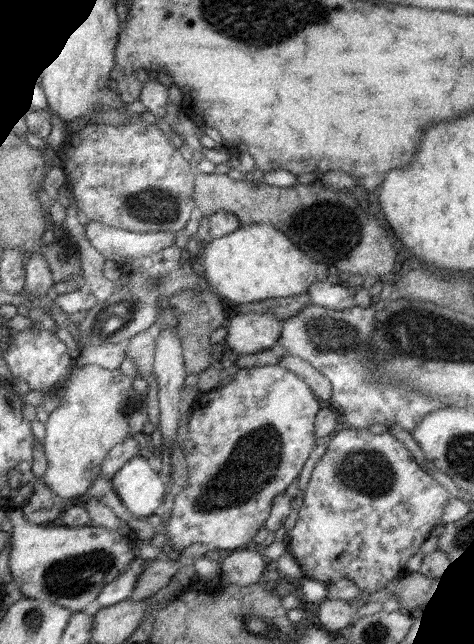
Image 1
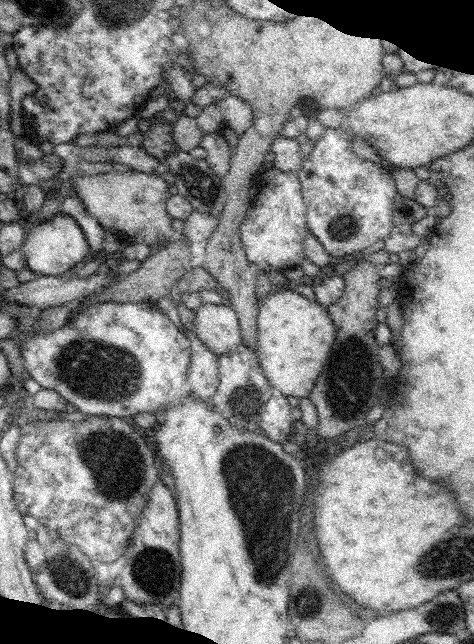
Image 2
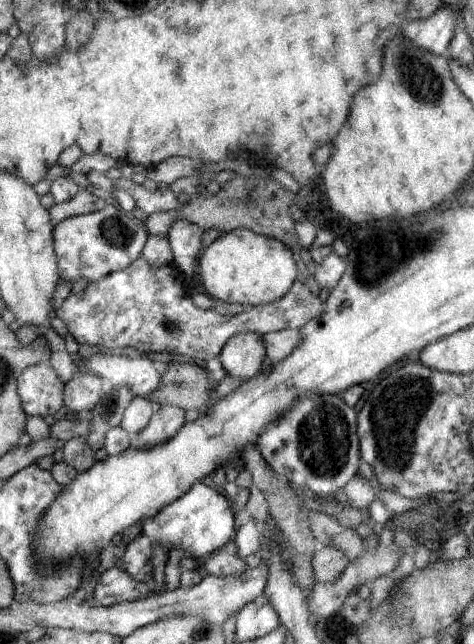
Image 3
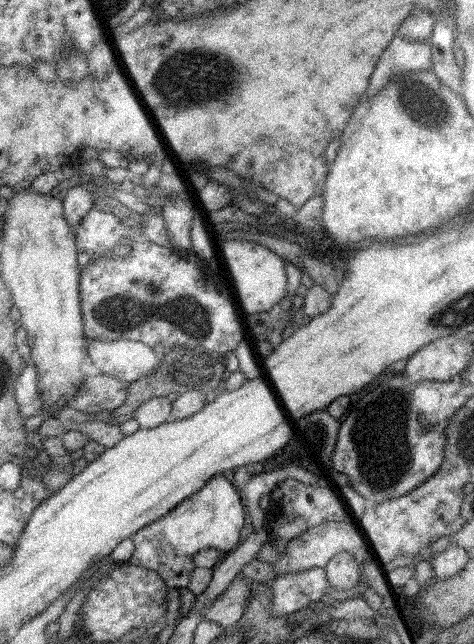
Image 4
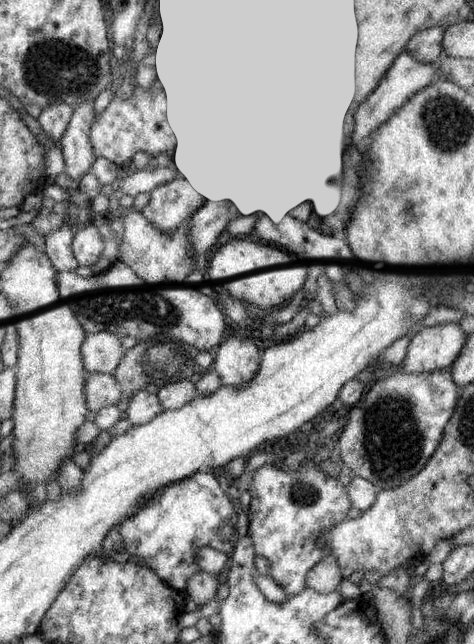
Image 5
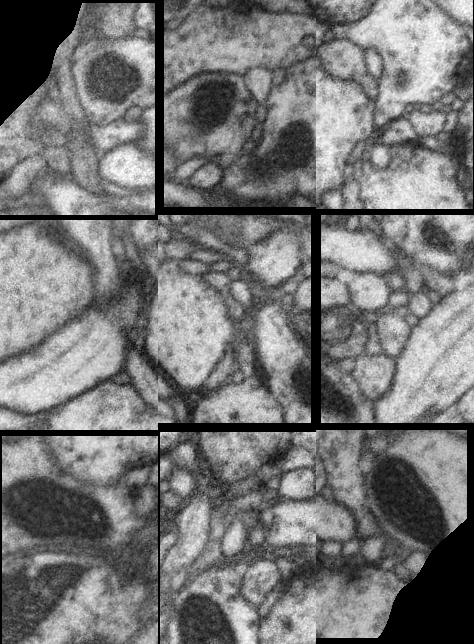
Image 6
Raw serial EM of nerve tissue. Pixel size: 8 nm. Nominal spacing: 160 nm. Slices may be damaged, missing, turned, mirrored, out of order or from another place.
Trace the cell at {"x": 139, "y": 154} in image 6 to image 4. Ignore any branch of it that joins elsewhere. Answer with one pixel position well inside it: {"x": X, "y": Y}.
{"x": 440, "y": 361}

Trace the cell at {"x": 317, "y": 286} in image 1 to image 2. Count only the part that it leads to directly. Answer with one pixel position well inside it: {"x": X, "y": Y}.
{"x": 274, "y": 421}

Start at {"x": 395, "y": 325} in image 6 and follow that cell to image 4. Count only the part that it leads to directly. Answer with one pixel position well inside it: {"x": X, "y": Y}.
{"x": 99, "y": 394}

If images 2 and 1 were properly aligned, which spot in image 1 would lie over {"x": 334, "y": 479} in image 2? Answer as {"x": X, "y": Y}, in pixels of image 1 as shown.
{"x": 411, "y": 259}

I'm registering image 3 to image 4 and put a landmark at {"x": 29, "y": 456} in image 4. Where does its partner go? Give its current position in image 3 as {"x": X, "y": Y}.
{"x": 22, "y": 459}

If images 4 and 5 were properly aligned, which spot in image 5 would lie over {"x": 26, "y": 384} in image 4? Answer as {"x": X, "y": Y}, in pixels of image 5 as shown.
{"x": 17, "y": 377}

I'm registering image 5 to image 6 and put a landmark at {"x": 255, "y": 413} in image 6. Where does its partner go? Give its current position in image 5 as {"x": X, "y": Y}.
{"x": 158, "y": 275}

